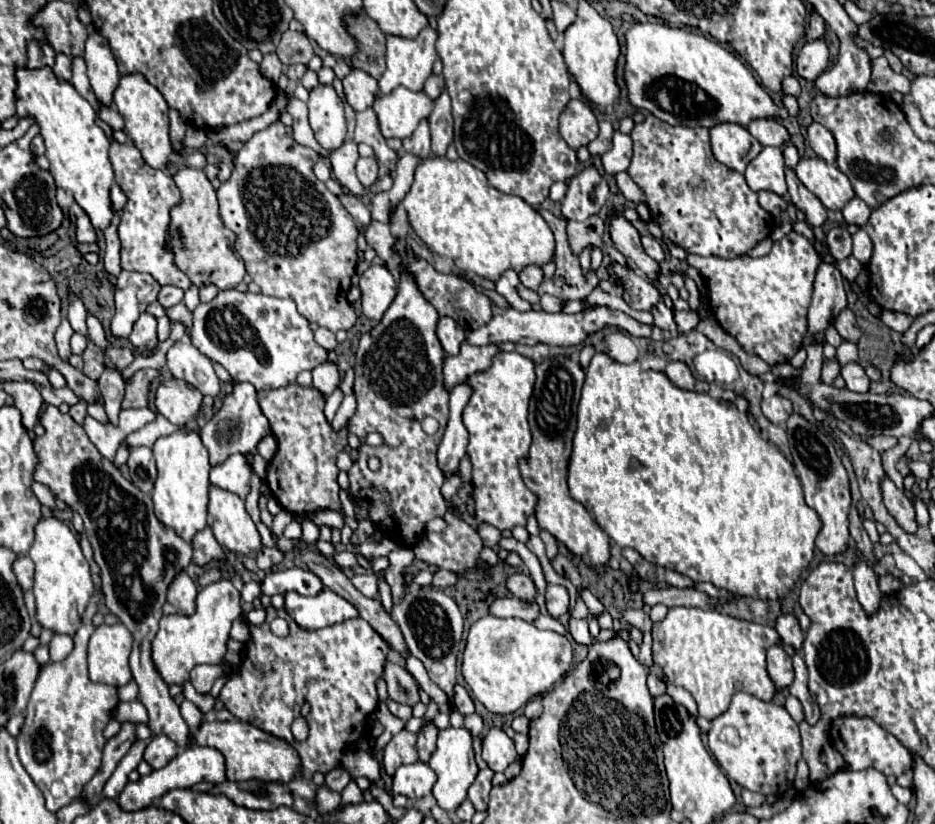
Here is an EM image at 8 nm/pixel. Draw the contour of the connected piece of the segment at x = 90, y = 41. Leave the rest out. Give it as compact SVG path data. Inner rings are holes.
M97 30L87 38L83 58L87 62L87 76L97 100L107 108L113 106L113 92L119 86L117 62L113 58L109 42L101 34L97 34Z

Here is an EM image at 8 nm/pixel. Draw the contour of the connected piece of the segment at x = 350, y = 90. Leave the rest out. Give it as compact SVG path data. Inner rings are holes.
M351 70L351 74L347 74L343 78L343 90L345 90L347 102L351 104L351 108L355 112L361 112L361 110L367 110L369 106L373 106L379 86L371 74L367 74L363 70Z

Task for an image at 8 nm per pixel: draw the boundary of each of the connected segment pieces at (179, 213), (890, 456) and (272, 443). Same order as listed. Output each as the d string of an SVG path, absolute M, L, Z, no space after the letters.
M181 168L173 174L173 180L181 192L183 202L171 210L171 248L175 252L175 264L195 286L213 284L219 290L235 288L245 276L245 262L235 250L237 236L223 226L219 214L219 202L211 182L203 170Z
M905 436L905 438L901 438L901 440L899 440L899 444L897 444L895 448L891 448L891 450L883 452L883 466L885 466L885 472L887 472L887 476L889 476L897 486L903 486L903 476L897 472L895 464L897 464L897 460L905 454L905 450L911 446L911 442L913 442L913 440L915 440L915 438Z
M269 434L269 436L265 436L261 442L259 442L259 446L257 446L257 452L269 462L273 456L275 456L275 452L277 452L277 440Z

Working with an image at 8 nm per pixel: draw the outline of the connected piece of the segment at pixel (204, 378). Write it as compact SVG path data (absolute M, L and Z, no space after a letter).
M179 340L169 348L167 366L175 378L183 378L203 394L219 394L219 378L213 370L213 362L201 356L201 352L187 340Z

